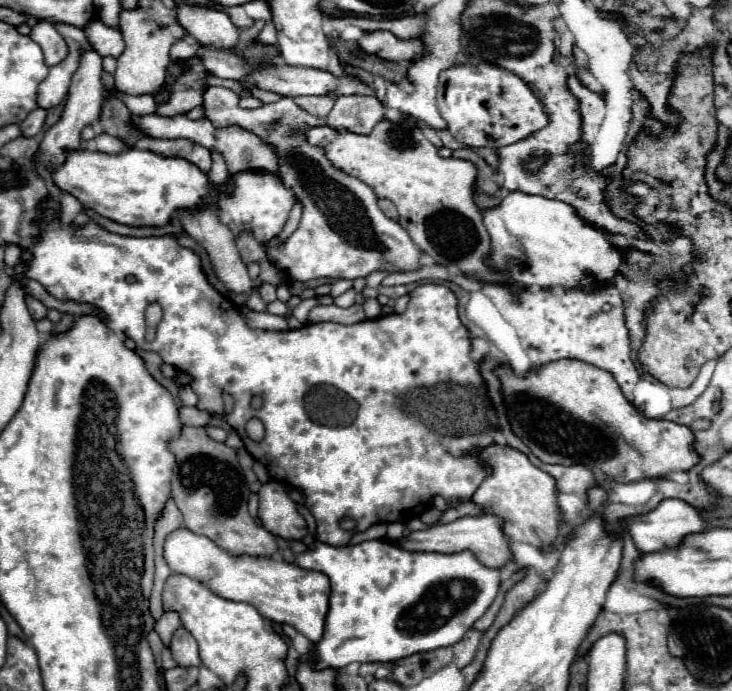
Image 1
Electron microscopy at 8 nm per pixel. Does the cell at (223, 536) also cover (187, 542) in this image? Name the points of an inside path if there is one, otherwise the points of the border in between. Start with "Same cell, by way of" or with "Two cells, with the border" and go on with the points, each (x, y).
Two cells, with the border (183, 527), (197, 535), (208, 537), (213, 543), (216, 543), (221, 549), (224, 549), (231, 555), (231, 557), (242, 557), (243, 555), (257, 557)

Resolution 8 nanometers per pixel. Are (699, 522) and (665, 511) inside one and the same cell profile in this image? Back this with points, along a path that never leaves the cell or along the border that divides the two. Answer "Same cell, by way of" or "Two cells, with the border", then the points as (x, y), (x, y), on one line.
Same cell, by way of (691, 515)

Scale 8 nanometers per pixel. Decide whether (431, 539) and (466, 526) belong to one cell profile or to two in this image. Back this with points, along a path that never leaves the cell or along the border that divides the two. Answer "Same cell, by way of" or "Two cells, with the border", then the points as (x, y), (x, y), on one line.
Same cell, by way of (446, 532)

